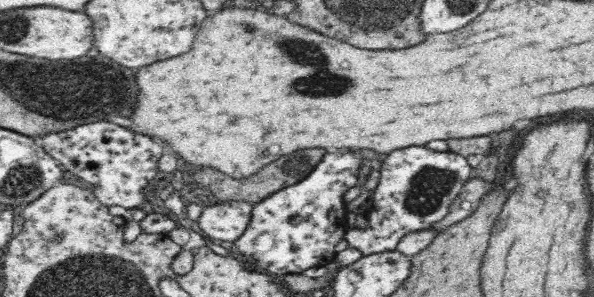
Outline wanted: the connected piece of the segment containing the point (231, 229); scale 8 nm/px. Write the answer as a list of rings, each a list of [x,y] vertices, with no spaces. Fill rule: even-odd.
[[[234,199],[203,210],[197,219],[207,237],[221,242],[236,242],[253,221],[256,204]]]

